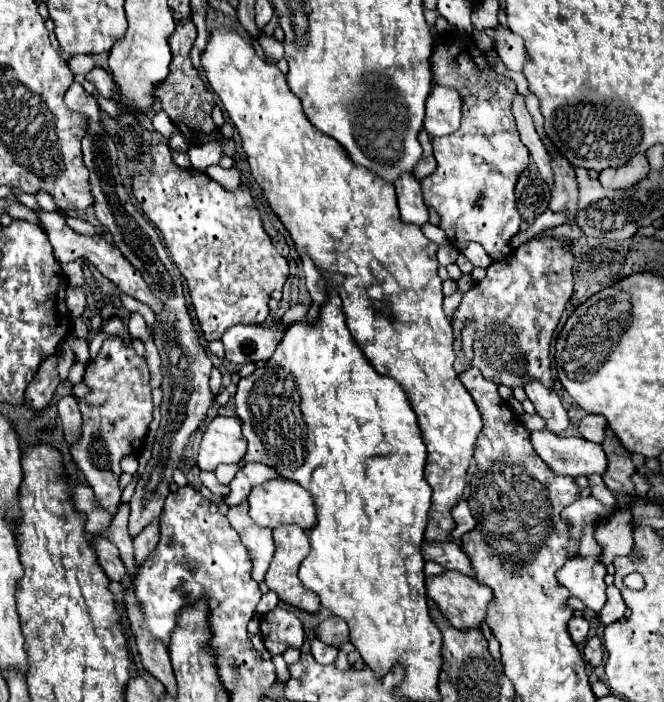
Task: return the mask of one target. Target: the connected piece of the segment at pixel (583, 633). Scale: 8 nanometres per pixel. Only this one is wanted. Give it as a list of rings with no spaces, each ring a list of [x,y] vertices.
[[[574,617],[572,621],[570,621],[570,625],[568,625],[568,629],[570,629],[570,635],[572,635],[572,641],[576,643],[576,645],[580,645],[580,643],[584,643],[586,641],[586,637],[588,637],[588,621],[584,619],[584,617]]]

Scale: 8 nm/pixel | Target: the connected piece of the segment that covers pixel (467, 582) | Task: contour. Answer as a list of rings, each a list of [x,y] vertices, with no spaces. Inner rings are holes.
[[[444,571],[440,575],[432,575],[426,579],[426,593],[438,605],[440,613],[456,627],[456,629],[470,629],[478,627],[486,617],[488,605],[492,601],[492,591],[486,585],[480,585],[474,577],[462,575],[458,571]]]

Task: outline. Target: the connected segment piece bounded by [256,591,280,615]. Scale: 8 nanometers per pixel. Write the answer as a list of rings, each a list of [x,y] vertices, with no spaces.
[[[268,591],[268,593],[264,593],[262,595],[262,599],[260,599],[260,603],[258,603],[258,613],[260,615],[264,615],[264,613],[268,613],[268,611],[272,611],[276,605],[278,605],[278,595],[276,593],[272,593],[272,591]]]

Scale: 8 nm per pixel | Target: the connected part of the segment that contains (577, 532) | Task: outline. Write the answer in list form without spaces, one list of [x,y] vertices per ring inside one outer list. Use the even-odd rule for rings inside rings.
[[[584,497],[584,499],[578,499],[574,501],[572,505],[568,505],[564,509],[564,517],[568,519],[568,523],[572,523],[572,537],[574,541],[578,543],[580,537],[582,537],[582,529],[584,529],[584,523],[588,521],[594,521],[594,515],[610,515],[612,511],[606,509],[598,499],[594,497]]]

